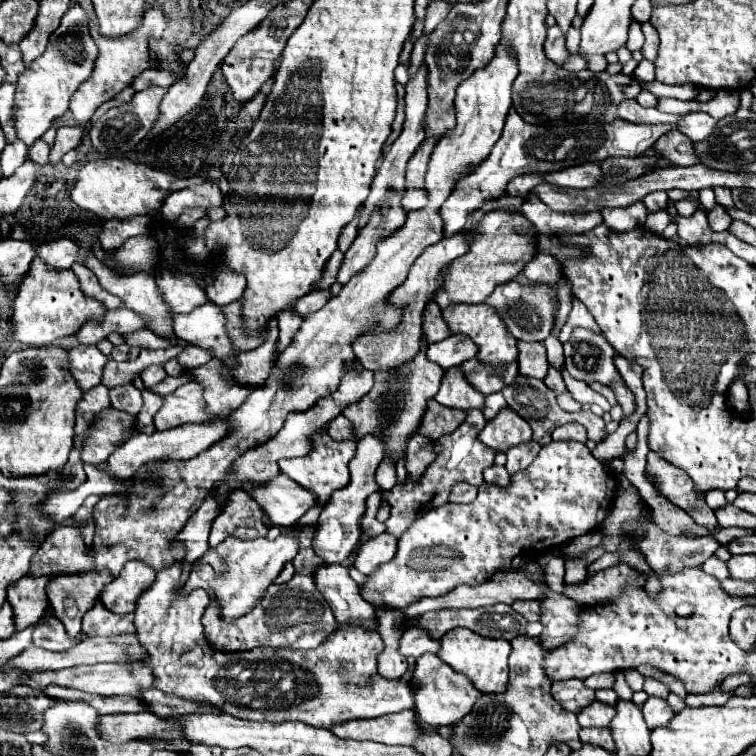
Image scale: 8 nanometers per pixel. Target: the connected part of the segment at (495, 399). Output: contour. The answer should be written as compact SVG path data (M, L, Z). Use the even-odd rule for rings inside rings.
M496 392L496 394L492 394L492 396L486 396L482 414L484 414L486 420L492 420L492 418L496 416L496 412L498 412L500 408L504 408L504 406L506 406L506 400L504 400L502 392Z

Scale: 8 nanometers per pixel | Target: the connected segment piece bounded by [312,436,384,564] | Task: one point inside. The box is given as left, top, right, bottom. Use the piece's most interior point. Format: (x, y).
(338, 533)

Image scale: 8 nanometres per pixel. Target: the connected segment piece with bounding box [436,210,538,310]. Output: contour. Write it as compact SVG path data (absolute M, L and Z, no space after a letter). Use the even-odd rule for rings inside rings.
M498 210L492 214L486 214L482 222L478 224L478 232L474 234L476 240L470 246L470 252L456 258L448 274L444 278L444 292L436 294L436 304L444 310L446 306L460 304L478 304L484 302L496 286L510 282L514 276L518 276L524 266L534 260L538 252L538 242L536 242L536 232L532 230L530 220L526 220L524 214L516 210Z

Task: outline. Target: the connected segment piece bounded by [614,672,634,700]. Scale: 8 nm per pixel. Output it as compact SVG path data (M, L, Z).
M618 672L616 674L616 684L614 684L614 692L622 698L622 700L632 700L632 690L630 690L630 686L626 684L626 680L624 680L624 676L622 676L622 672Z

